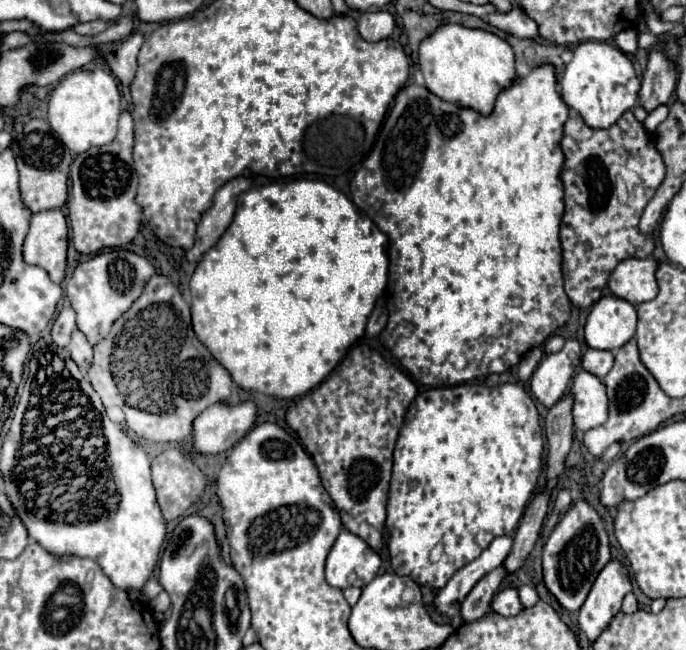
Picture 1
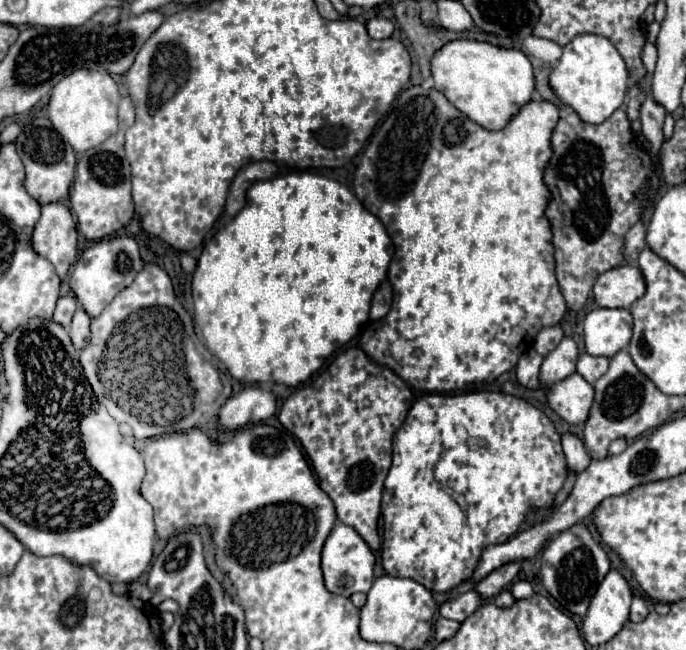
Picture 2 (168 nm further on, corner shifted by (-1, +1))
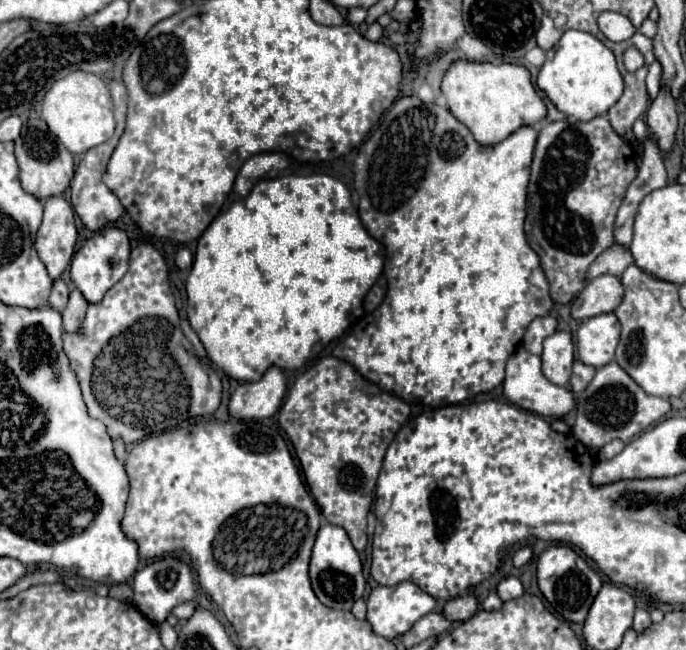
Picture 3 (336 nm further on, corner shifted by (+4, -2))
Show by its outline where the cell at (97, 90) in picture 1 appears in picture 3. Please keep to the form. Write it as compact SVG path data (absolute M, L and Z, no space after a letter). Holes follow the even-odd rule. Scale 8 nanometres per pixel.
M72 71L52 85L42 103L42 119L60 139L60 143L64 143L64 147L68 147L68 151L74 155L86 153L88 149L108 141L116 125L108 85L98 75L86 71Z

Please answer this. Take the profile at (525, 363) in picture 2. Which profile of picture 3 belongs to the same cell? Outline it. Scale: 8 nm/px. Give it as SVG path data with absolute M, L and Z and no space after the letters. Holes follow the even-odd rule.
M518 347L516 353L512 353L506 363L506 377L504 377L502 389L504 389L504 397L510 403L542 417L556 419L556 417L564 417L570 409L574 409L572 393L566 387L558 387L550 383L548 379L544 379L542 369L540 369L540 357L532 355L530 351L524 351L522 347Z

